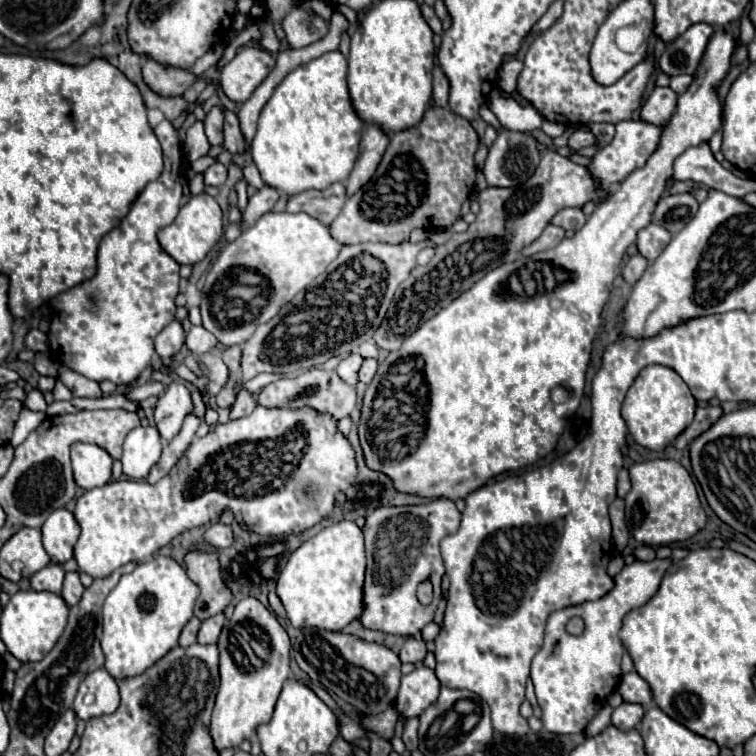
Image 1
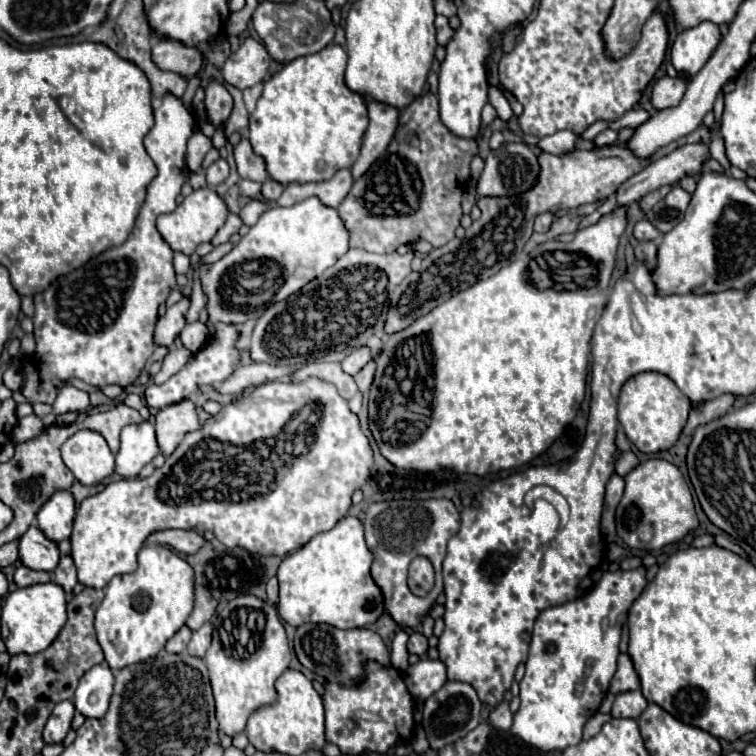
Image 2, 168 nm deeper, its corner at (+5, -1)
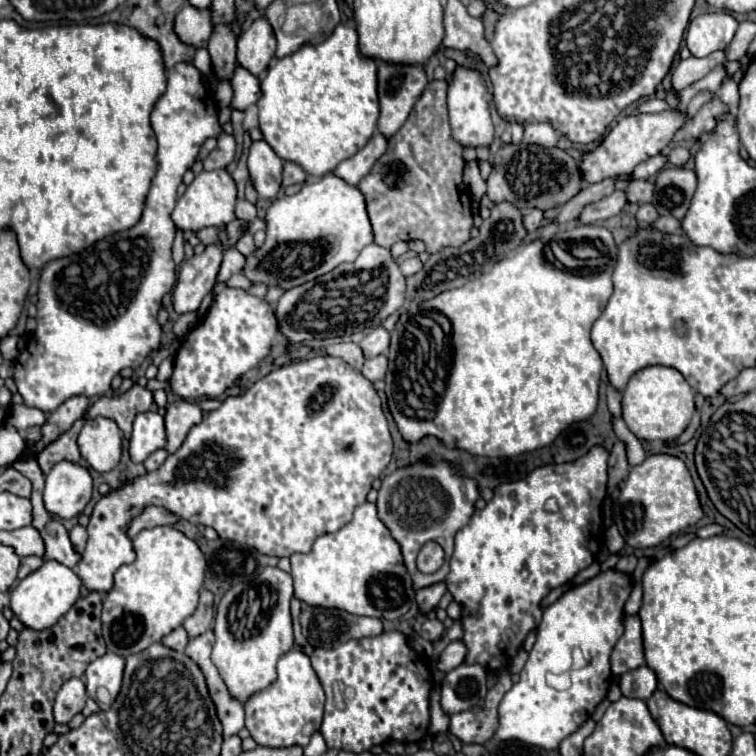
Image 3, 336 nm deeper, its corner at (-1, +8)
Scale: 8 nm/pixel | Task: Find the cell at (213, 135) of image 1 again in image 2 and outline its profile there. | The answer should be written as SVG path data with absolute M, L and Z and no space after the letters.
M210 79L206 87L206 111L216 127L228 119L232 111L232 97L222 81Z

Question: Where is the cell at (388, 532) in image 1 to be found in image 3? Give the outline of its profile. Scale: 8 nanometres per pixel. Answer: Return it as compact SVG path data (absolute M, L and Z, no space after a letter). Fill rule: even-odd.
M414 464L410 468L398 468L396 472L392 472L382 480L376 502L378 518L386 524L394 540L398 540L400 544L406 572L410 572L410 578L414 580L414 590L428 588L446 578L448 560L454 550L454 534L456 530L460 530L470 522L476 500L478 500L476 482L470 478L456 476L448 464L434 464L434 466ZM428 540L442 542L442 548L446 552L444 566L432 576L424 576L416 568L416 554L422 548L422 544Z

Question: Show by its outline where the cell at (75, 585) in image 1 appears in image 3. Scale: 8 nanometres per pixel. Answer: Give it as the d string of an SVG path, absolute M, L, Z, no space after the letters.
M74 526L70 530L70 542L74 544L74 550L78 554L84 552L84 546L86 546L86 528L84 526Z

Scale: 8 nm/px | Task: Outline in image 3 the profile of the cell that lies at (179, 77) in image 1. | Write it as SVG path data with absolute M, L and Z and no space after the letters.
M186 4L174 20L174 32L178 40L184 44L190 44L194 48L206 48L210 40L210 30L212 30L212 20L210 20L210 10L198 10L190 4Z

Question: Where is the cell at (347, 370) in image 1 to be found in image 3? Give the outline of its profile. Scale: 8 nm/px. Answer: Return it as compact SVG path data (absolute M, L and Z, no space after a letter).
M378 326L370 334L364 336L364 340L360 342L360 348L362 348L366 358L374 358L374 356L386 354L388 352L388 344L390 344L390 332L384 330L382 326Z

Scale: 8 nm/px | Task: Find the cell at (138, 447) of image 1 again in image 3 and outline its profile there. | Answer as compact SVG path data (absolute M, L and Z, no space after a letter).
M142 412L134 420L134 430L130 438L130 460L144 462L152 452L166 446L164 418L158 412Z

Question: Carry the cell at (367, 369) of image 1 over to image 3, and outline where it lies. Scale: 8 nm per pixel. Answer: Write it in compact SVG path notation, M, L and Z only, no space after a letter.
M376 356L376 358L370 358L366 360L366 364L362 366L362 374L370 380L370 382L376 382L376 380L382 380L384 374L386 374L386 356Z

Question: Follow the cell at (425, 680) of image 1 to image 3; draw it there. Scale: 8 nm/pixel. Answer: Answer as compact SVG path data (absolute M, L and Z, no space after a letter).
M460 640L450 642L442 650L442 654L438 656L438 660L434 662L434 670L438 670L438 672L450 672L450 670L454 670L456 666L460 666L464 662L464 656L466 656L464 644Z

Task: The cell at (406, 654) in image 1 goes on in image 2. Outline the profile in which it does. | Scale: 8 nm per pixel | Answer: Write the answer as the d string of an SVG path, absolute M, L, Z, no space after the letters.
M414 631L414 633L410 635L410 639L408 639L408 651L424 657L426 651L428 651L428 639L426 639L422 633L416 633L416 631Z

